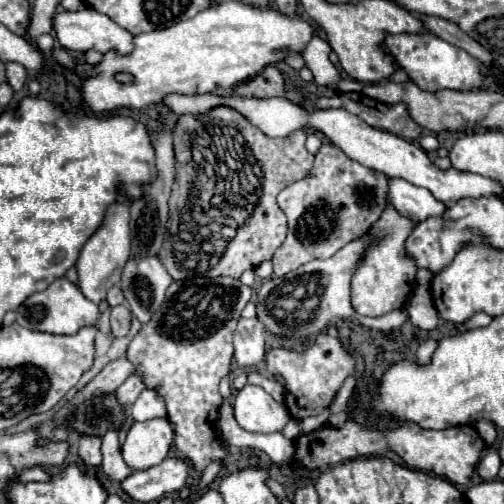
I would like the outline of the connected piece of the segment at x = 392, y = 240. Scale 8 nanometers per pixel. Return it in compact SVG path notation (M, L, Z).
M390 206L384 210L382 218L368 230L376 240L372 242L372 248L366 252L364 262L352 278L352 308L358 314L384 316L406 304L406 298L410 296L416 280L416 266L410 258L406 258L404 252L404 240L412 230L414 224Z

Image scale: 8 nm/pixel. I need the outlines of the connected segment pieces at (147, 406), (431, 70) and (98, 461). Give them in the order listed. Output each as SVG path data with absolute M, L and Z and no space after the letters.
M144 390L140 398L132 404L132 418L138 422L166 418L168 412L164 408L164 398L156 390Z
M430 32L422 34L398 34L386 36L384 42L386 52L390 52L400 68L404 68L414 84L422 90L438 92L438 90L480 90L484 84L484 74L480 72L480 64L462 48L440 40Z
M80 436L80 450L78 450L78 456L82 458L84 466L86 468L92 468L92 470L98 470L102 466L102 452L100 452L100 438L96 436Z

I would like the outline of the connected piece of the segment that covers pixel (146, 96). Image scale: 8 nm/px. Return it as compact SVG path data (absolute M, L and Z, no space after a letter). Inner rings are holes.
M220 2L212 4L204 12L196 14L190 20L182 20L164 30L146 32L134 36L134 52L128 56L120 56L116 52L104 54L104 60L96 64L98 76L86 78L82 92L84 92L84 106L90 108L94 114L112 112L114 108L144 108L150 104L160 104L162 98L170 92L178 94L194 94L194 92L230 92L234 86L244 84L258 76L266 66L284 62L290 52L302 54L306 44L318 36L318 28L306 22L300 16L288 16L274 8L260 8L250 6L244 2ZM116 72L130 72L136 80L134 84L118 84L114 82Z

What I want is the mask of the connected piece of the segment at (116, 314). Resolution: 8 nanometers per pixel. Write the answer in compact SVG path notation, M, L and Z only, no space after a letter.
M114 306L112 308L112 316L110 316L110 324L112 324L112 334L116 338L126 336L130 332L130 322L132 322L132 314L126 306Z

